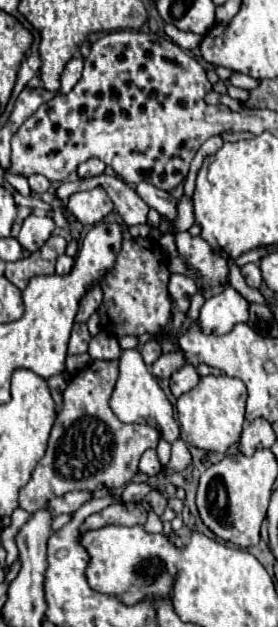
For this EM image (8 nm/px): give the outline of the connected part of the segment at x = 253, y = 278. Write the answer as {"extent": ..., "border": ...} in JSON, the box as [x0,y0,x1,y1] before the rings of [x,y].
{"extent":[242,263,262,287],"border":[[[248,263],[248,265],[244,265],[242,267],[242,275],[244,275],[244,279],[246,279],[246,283],[250,285],[250,287],[260,287],[262,285],[262,275],[260,275],[260,269],[258,269],[258,265],[254,265],[254,263]]]}

